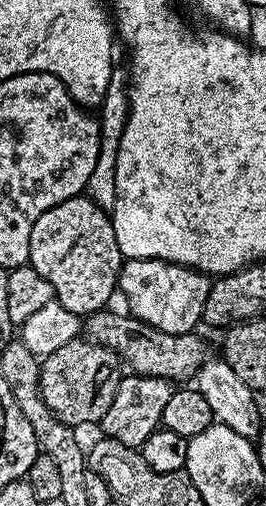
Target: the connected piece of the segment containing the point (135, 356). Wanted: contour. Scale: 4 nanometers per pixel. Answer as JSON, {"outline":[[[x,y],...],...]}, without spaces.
{"outline":[[[107,307],[97,313],[85,314],[84,333],[97,345],[103,345],[117,353],[121,364],[131,374],[139,377],[163,377],[166,381],[178,383],[181,377],[193,378],[203,361],[207,360],[206,345],[198,338],[197,332],[185,333],[179,337],[168,335],[156,327],[137,321],[132,315],[125,312],[113,313],[112,310],[113,308]]]}

